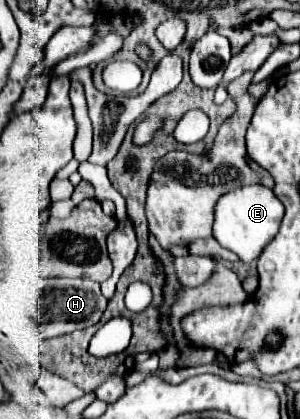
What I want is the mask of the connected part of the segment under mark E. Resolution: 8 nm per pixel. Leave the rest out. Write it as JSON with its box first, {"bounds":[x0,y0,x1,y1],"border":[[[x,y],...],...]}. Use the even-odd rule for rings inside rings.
{"bounds":[212,184,284,262],"border":[[[250,184],[236,188],[218,198],[214,206],[214,224],[212,236],[220,246],[232,250],[242,262],[252,262],[260,256],[264,246],[276,236],[280,222],[284,216],[282,202],[274,196],[274,192],[262,184]]]}

